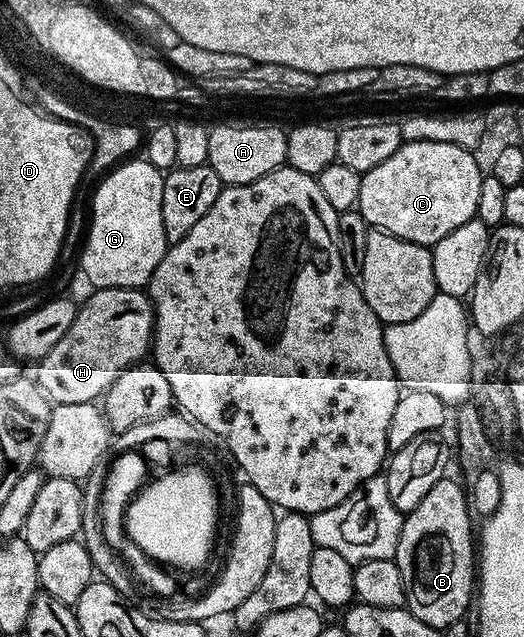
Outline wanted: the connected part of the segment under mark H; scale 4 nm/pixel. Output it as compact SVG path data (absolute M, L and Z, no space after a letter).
M94 288L91 296L74 313L68 334L48 350L48 354L37 365L36 382L42 393L55 404L93 404L106 395L107 390L120 378L125 368L145 361L154 339L154 304L142 288Z

